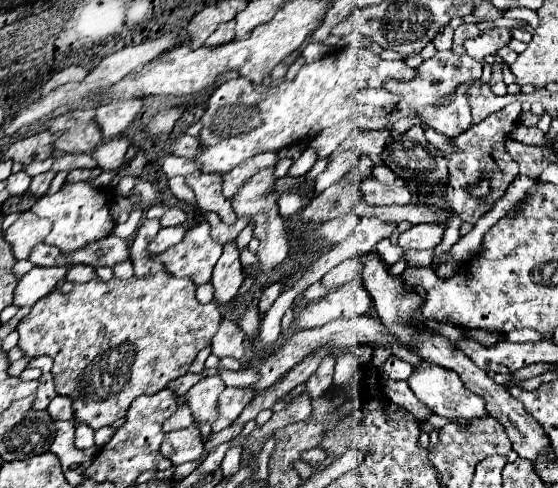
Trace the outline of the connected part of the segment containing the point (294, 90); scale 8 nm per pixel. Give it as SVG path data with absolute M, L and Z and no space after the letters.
M339 49L323 59L303 65L301 71L293 81L283 81L277 87L269 87L267 91L257 91L247 77L237 77L221 87L209 97L209 105L205 115L201 117L203 129L199 133L201 151L193 157L201 165L201 173L229 173L233 167L243 163L245 159L263 153L263 151L281 151L289 145L295 145L301 139L313 139L323 129L333 127L341 121L347 121L353 115L365 117L385 117L393 109L393 95L381 89L381 81L389 77L397 79L411 79L415 75L413 69L405 65L405 61L385 61L379 55L371 53L369 49Z

